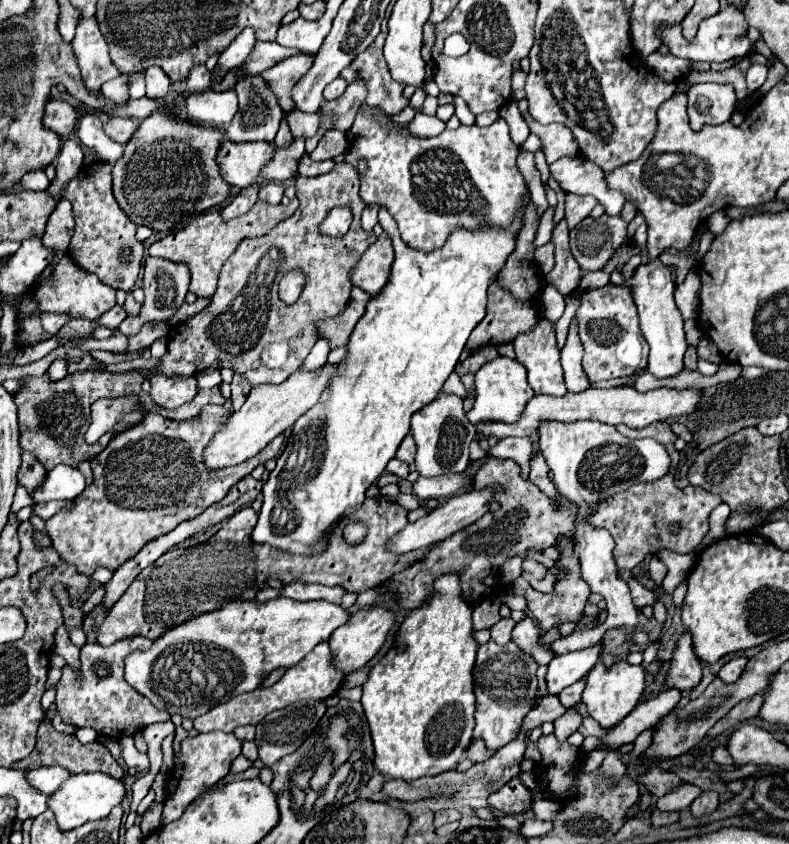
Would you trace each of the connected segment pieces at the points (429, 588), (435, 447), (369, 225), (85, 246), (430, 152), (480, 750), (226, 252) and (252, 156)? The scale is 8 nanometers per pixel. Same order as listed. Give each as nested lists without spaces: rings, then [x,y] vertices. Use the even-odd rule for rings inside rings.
[[[487,458],[485,466],[475,474],[475,488],[483,488],[489,484],[501,484],[503,492],[497,494],[499,510],[487,512],[483,518],[473,522],[469,528],[463,528],[461,532],[449,536],[439,546],[431,548],[425,558],[411,568],[395,574],[391,580],[385,582],[385,586],[399,592],[401,606],[407,610],[419,608],[427,604],[433,594],[433,582],[435,578],[443,574],[457,574],[461,582],[461,598],[469,602],[471,606],[479,604],[483,596],[491,596],[491,572],[497,572],[497,568],[509,558],[519,554],[525,556],[525,550],[535,548],[543,550],[547,546],[555,546],[557,538],[565,532],[565,536],[571,538],[573,534],[573,516],[575,508],[571,502],[567,502],[563,496],[555,502],[541,494],[541,490],[531,484],[529,480],[523,480],[519,474],[519,466],[513,460],[501,460],[501,458]]]
[[[441,392],[425,408],[411,416],[411,434],[417,444],[415,466],[421,476],[439,476],[445,472],[465,472],[469,468],[469,444],[477,436],[475,426],[467,420],[463,398]]]
[[[367,206],[367,208],[363,210],[361,224],[365,226],[365,230],[367,230],[367,232],[371,232],[371,230],[373,230],[373,226],[375,226],[377,222],[379,222],[379,220],[377,220],[377,206]]]
[[[109,162],[83,166],[63,194],[63,198],[73,204],[75,214],[75,234],[69,244],[69,256],[87,272],[97,274],[107,286],[115,290],[131,290],[139,274],[143,244],[135,238],[135,224],[125,216],[125,212],[121,212],[113,198],[111,168]]]
[[[357,116],[353,128],[347,132],[347,142],[345,160],[349,164],[355,164],[361,156],[367,158],[369,170],[361,180],[361,198],[365,204],[385,204],[397,220],[405,244],[417,250],[433,252],[441,248],[457,228],[509,228],[509,224],[521,216],[523,226],[515,236],[515,250],[509,254],[507,264],[503,264],[495,280],[501,288],[507,288],[515,300],[539,302],[543,274],[533,262],[539,216],[517,168],[519,148],[511,142],[503,118],[487,128],[473,124],[443,130],[435,138],[413,138],[397,132],[383,132],[369,116]],[[415,162],[423,164],[423,176],[417,180],[413,174]]]
[[[473,742],[469,748],[467,748],[467,756],[471,762],[481,762],[481,760],[487,760],[491,754],[485,750],[485,746],[481,742]]]
[[[293,198],[287,206],[285,204],[269,206],[265,202],[257,202],[247,214],[243,214],[239,218],[233,218],[229,222],[225,222],[221,218],[219,210],[213,210],[213,212],[207,212],[201,218],[197,218],[195,222],[188,224],[185,230],[181,230],[177,234],[171,234],[171,236],[167,236],[159,242],[153,242],[149,246],[149,254],[151,256],[163,256],[167,260],[185,264],[191,272],[189,292],[193,292],[197,298],[211,298],[215,288],[217,288],[219,270],[223,268],[225,260],[235,252],[239,242],[245,240],[245,238],[253,238],[253,236],[265,236],[265,232],[271,232],[281,220],[289,218],[297,210],[297,206],[299,206],[297,198]]]
[[[223,140],[221,150],[217,154],[217,162],[221,166],[223,178],[231,186],[249,188],[249,184],[257,184],[261,180],[261,168],[269,164],[273,158],[275,144],[273,142],[231,142]]]

